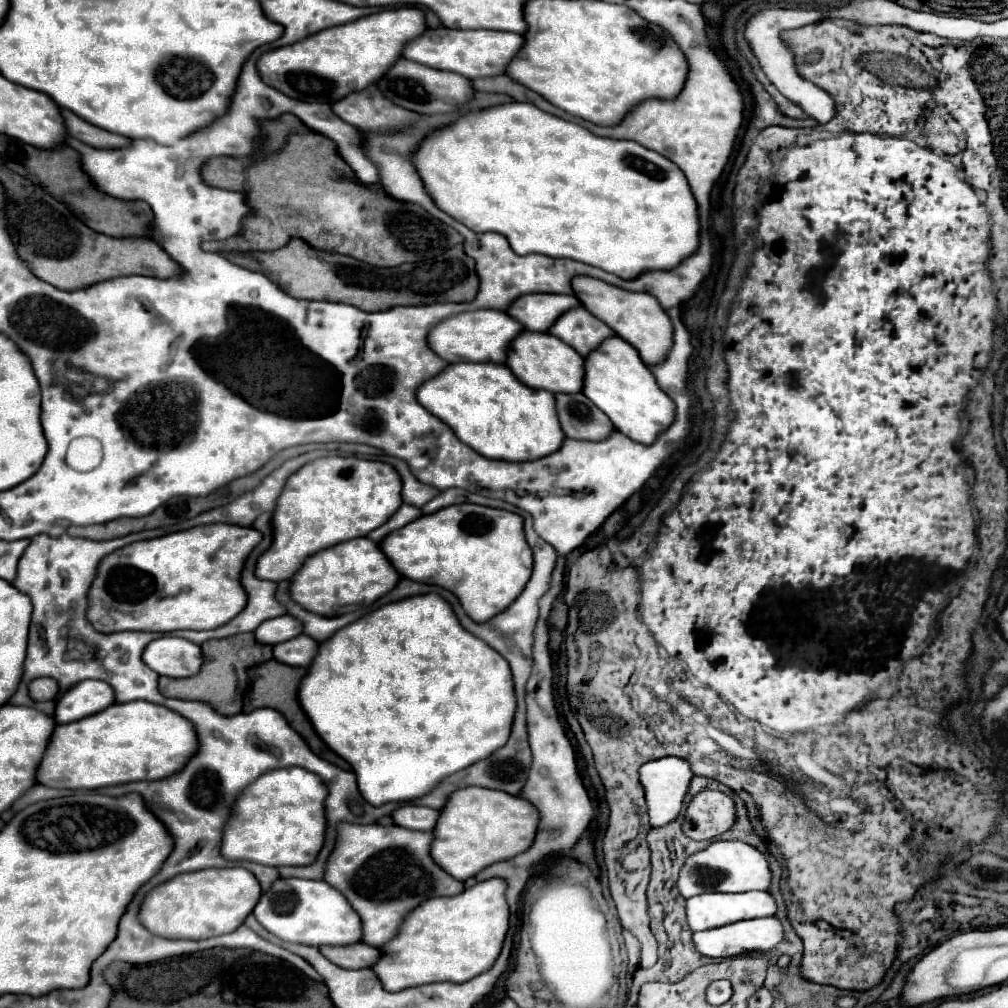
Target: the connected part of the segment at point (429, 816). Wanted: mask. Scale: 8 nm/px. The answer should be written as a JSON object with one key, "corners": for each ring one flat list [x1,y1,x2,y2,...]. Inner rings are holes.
{"corners":[[401,806,391,814,393,822,403,828,411,830,433,830,439,810,427,808,427,806]]}

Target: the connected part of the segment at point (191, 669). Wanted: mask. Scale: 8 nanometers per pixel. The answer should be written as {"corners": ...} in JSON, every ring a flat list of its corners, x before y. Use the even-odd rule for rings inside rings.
{"corners":[[163,636,147,644,143,650,143,662,161,676,187,678,195,676,203,664,201,648,193,642,185,642,177,636]]}

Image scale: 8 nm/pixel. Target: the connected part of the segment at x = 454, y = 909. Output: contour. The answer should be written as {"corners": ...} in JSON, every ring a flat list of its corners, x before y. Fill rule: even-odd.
{"corners":[[505,880,477,882,457,896,429,898,405,914,399,932,383,944,381,958,371,966,381,986,399,992,433,982,467,982,493,966,509,928]]}

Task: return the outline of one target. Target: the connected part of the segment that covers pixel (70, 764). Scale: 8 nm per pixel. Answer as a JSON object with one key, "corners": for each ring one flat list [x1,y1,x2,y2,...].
{"corners":[[133,700,125,704,111,704,93,716,81,718,69,724,57,724,45,748,43,760,37,766,37,782,49,788,69,788,69,790,95,790,103,786,115,786,135,780,161,780,175,774,185,766,187,758,197,750,197,736,193,734,193,724,185,722,177,712,149,704,145,700]]}

